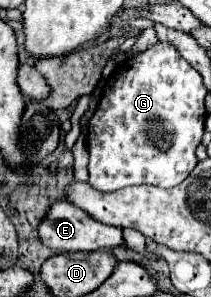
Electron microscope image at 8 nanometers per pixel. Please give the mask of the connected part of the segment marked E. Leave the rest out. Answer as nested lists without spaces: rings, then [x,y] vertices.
[[[56,201],[50,205],[48,213],[38,225],[38,237],[40,241],[54,249],[54,251],[96,251],[96,249],[114,249],[122,245],[122,231],[112,225],[104,225],[100,221],[94,221],[90,215],[86,215],[82,209],[68,201]]]

